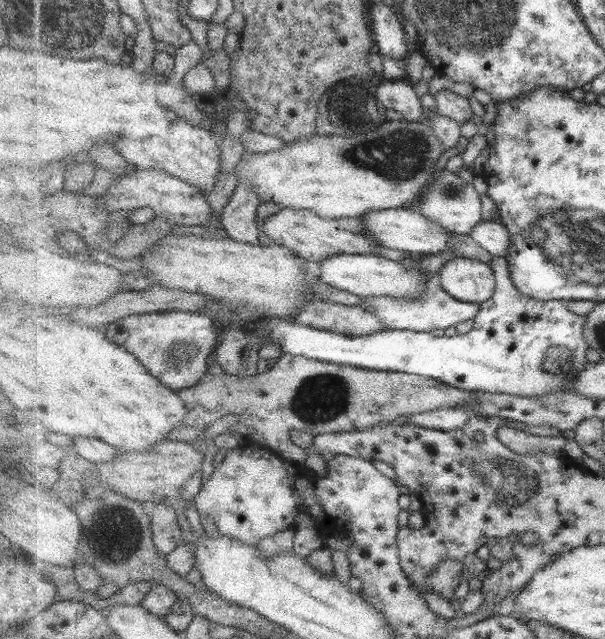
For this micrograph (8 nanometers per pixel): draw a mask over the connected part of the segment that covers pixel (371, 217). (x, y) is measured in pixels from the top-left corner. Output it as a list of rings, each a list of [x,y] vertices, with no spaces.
[[[415,206],[398,209],[383,209],[372,211],[362,215],[364,226],[368,226],[368,232],[384,246],[391,250],[402,250],[411,255],[448,253],[454,249],[454,232],[446,230],[443,226],[424,218],[424,214]]]

